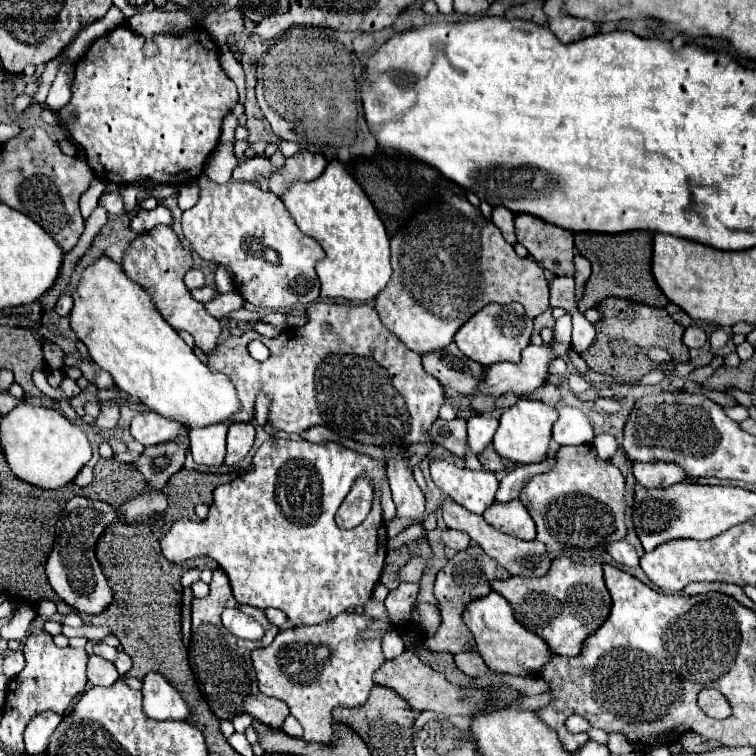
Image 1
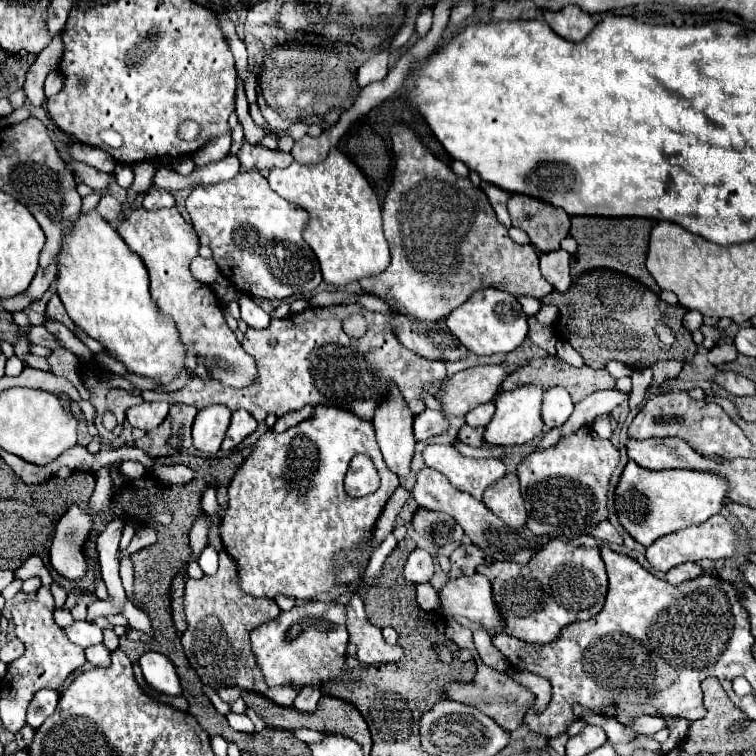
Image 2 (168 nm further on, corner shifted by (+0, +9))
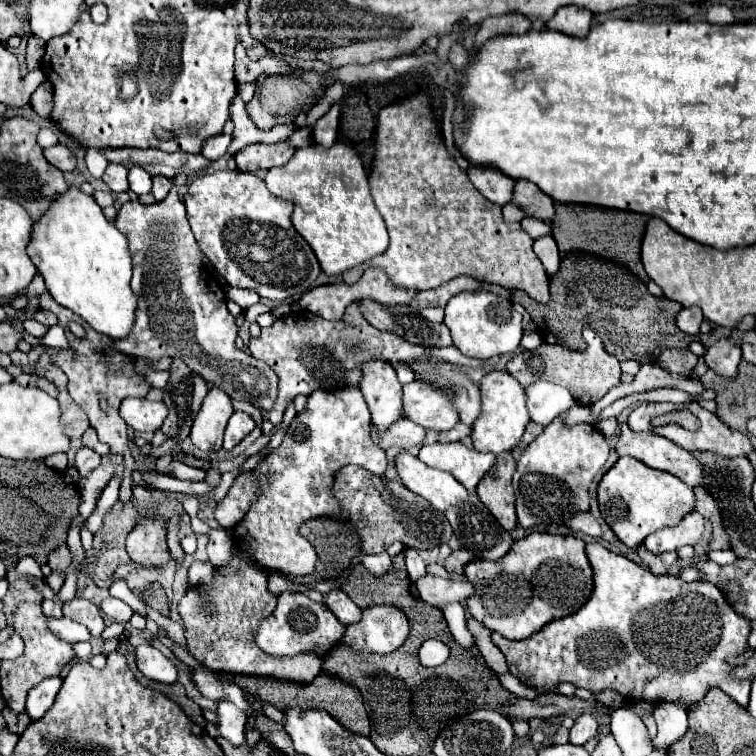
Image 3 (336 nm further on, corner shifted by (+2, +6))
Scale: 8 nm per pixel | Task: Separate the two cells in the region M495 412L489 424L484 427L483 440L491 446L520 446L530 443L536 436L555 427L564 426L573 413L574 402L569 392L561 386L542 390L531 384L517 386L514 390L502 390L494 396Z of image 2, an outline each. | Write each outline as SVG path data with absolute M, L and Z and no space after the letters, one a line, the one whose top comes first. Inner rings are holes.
M531 384L517 386L514 390L502 390L495 393L495 412L489 424L484 427L483 440L491 446L520 446L530 443L536 436L543 434L543 420L541 418L541 405L543 391L539 386Z
M552 386L543 391L541 418L543 432L564 426L573 413L574 402L569 392L561 386Z

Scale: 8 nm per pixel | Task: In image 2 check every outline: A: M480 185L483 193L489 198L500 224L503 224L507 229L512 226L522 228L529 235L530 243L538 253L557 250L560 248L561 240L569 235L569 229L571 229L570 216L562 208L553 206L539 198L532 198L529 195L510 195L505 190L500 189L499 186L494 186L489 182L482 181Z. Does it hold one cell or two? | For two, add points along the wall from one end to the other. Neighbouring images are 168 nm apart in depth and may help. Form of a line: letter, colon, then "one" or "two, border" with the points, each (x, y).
A: two, border (510, 195), (507, 201), (507, 210), (512, 225)

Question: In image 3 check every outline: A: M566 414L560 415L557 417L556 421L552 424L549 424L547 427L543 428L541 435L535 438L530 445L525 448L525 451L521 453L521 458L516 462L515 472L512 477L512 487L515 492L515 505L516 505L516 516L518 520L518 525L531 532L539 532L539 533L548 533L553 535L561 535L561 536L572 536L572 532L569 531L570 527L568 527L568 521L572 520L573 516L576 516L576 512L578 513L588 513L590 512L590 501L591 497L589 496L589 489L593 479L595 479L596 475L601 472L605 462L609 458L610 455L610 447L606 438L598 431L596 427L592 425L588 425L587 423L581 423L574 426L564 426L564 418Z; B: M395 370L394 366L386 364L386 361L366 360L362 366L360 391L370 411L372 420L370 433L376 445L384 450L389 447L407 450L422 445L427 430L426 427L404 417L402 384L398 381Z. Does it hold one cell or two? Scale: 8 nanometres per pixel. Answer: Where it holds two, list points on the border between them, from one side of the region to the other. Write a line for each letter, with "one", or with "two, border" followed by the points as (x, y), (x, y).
A: one
B: two, border (403, 417), (381, 433), (372, 425)

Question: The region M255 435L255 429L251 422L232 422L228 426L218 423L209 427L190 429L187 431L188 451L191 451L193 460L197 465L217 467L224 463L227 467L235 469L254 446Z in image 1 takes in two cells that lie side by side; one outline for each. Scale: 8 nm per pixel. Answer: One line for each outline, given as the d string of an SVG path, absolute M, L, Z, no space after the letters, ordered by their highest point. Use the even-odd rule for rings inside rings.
M232 422L226 436L226 457L224 464L235 469L254 446L255 429L251 422Z
M223 423L209 427L190 429L188 451L191 451L197 465L223 465L226 457L226 436L228 426Z

